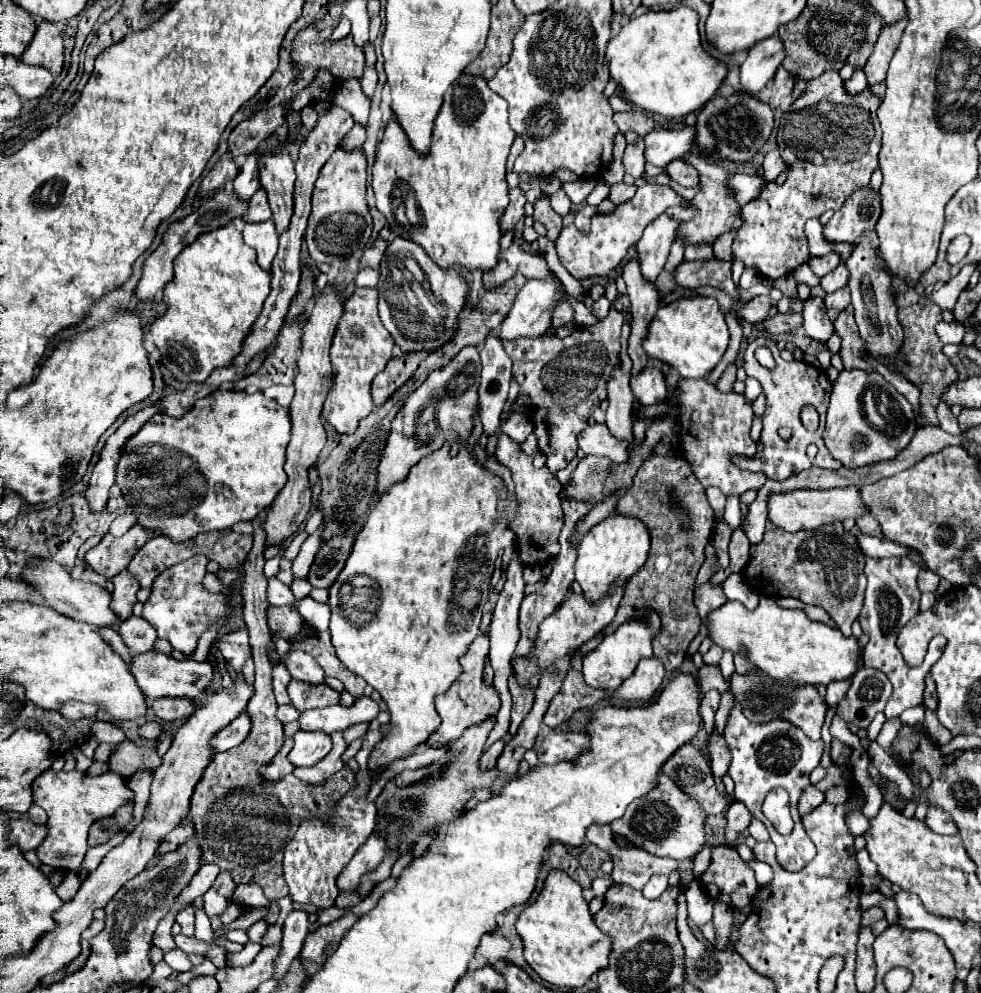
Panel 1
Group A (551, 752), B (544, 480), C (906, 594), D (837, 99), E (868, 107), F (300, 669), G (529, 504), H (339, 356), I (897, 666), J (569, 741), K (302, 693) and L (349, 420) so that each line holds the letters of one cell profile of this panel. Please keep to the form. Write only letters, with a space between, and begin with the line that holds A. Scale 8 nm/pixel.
A J
B G
C I
D E
F
H L
K

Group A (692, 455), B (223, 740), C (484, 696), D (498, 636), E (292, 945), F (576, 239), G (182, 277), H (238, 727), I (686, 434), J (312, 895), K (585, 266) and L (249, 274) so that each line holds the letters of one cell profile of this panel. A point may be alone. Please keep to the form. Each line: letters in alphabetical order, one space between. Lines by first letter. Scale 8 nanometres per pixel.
A I
B H
C
D
E
F K
G L
J

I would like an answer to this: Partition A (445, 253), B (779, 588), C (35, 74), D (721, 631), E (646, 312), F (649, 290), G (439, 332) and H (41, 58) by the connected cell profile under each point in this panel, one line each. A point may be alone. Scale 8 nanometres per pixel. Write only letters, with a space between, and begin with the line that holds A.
A
B
C
D
E F
G
H

